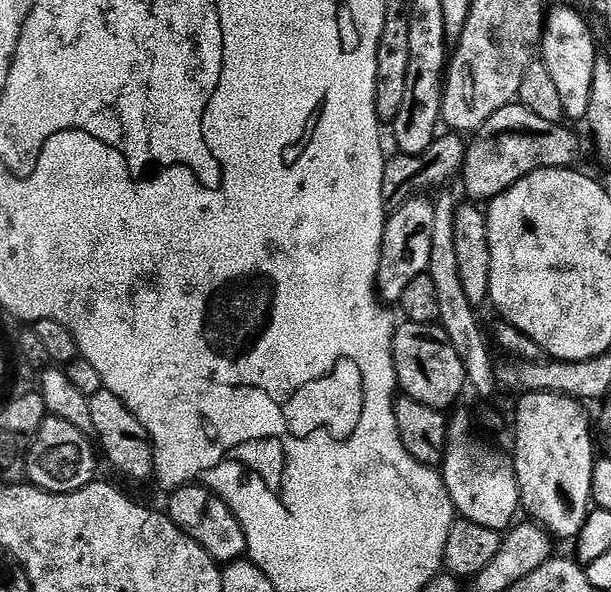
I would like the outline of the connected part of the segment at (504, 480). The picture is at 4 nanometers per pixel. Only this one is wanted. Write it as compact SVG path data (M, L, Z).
M467 415L450 417L448 424L449 444L445 448L443 477L454 511L466 522L483 524L483 528L492 530L508 531L514 525L513 517L517 510L519 514L521 506L521 493L512 461L473 435L473 422Z

